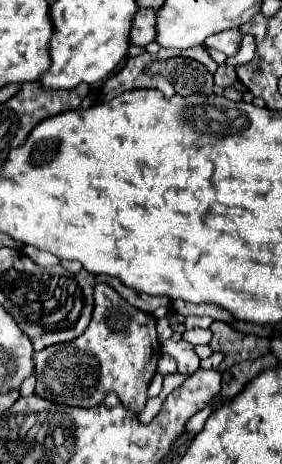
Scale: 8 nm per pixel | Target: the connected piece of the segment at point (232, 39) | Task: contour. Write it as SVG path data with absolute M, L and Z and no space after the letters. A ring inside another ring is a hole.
M228 29L228 31L216 33L214 37L208 37L204 41L204 45L222 51L228 57L234 57L238 53L238 49L240 49L240 39L242 39L242 35L238 33L238 29Z

